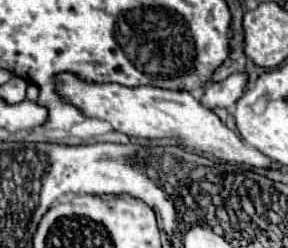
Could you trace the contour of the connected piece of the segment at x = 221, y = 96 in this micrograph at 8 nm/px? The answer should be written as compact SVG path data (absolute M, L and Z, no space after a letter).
M232 74L222 82L214 82L210 84L204 94L200 96L200 104L214 110L214 108L230 108L244 92L248 84L248 76L246 74Z

